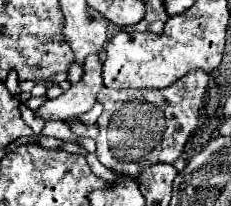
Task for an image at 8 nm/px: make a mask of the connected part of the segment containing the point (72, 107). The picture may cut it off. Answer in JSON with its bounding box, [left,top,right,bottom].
[36,54,104,120]

